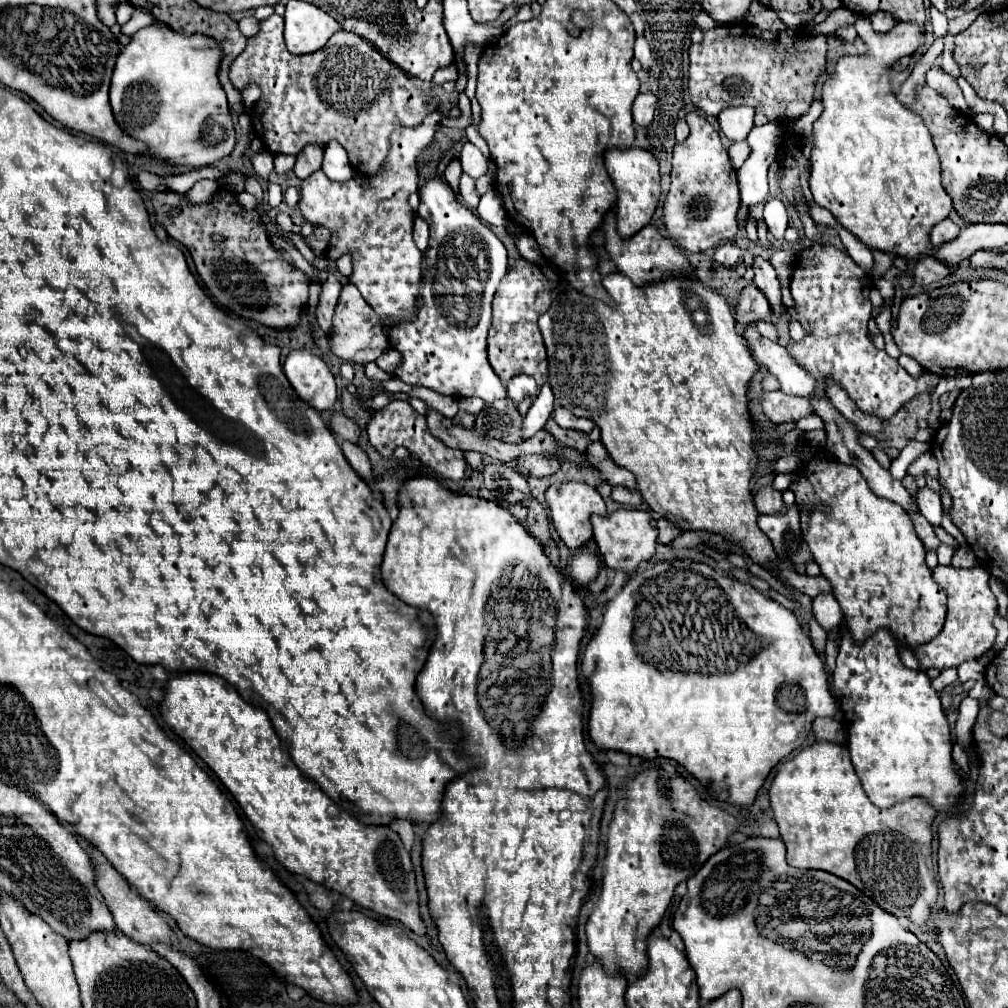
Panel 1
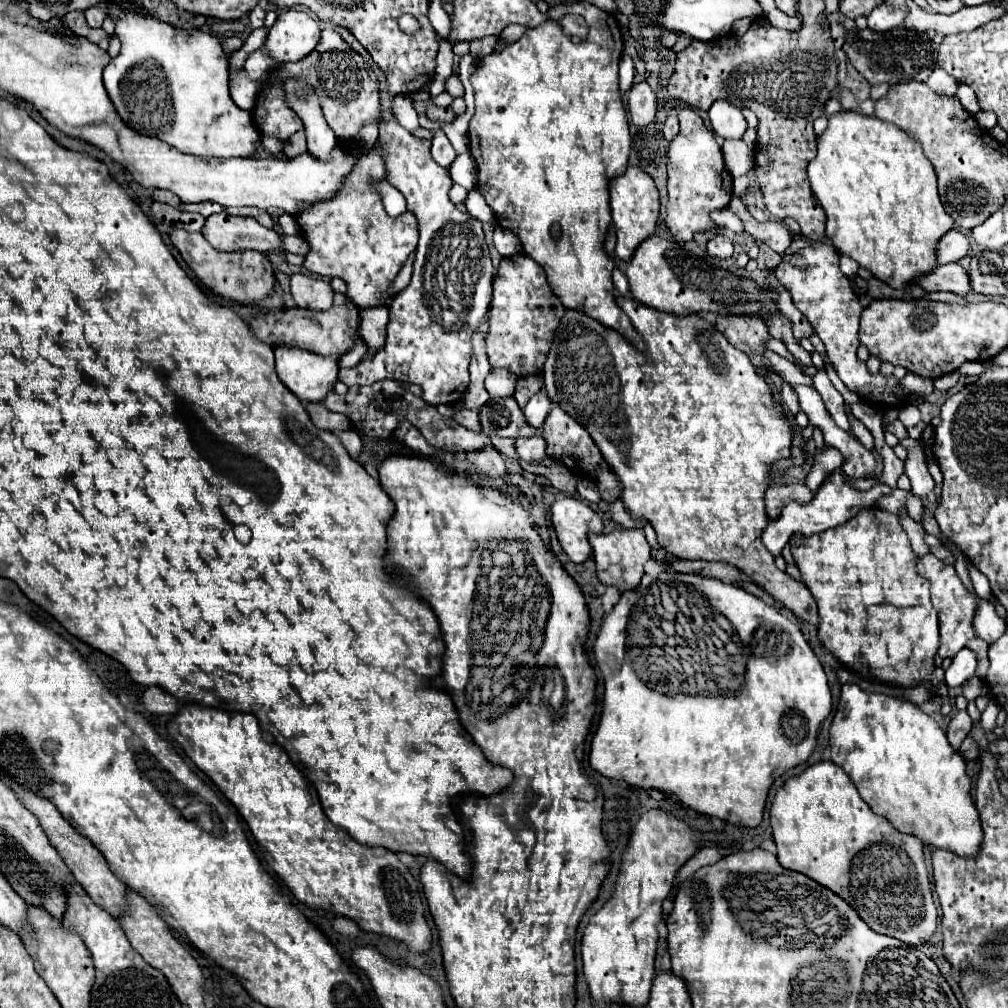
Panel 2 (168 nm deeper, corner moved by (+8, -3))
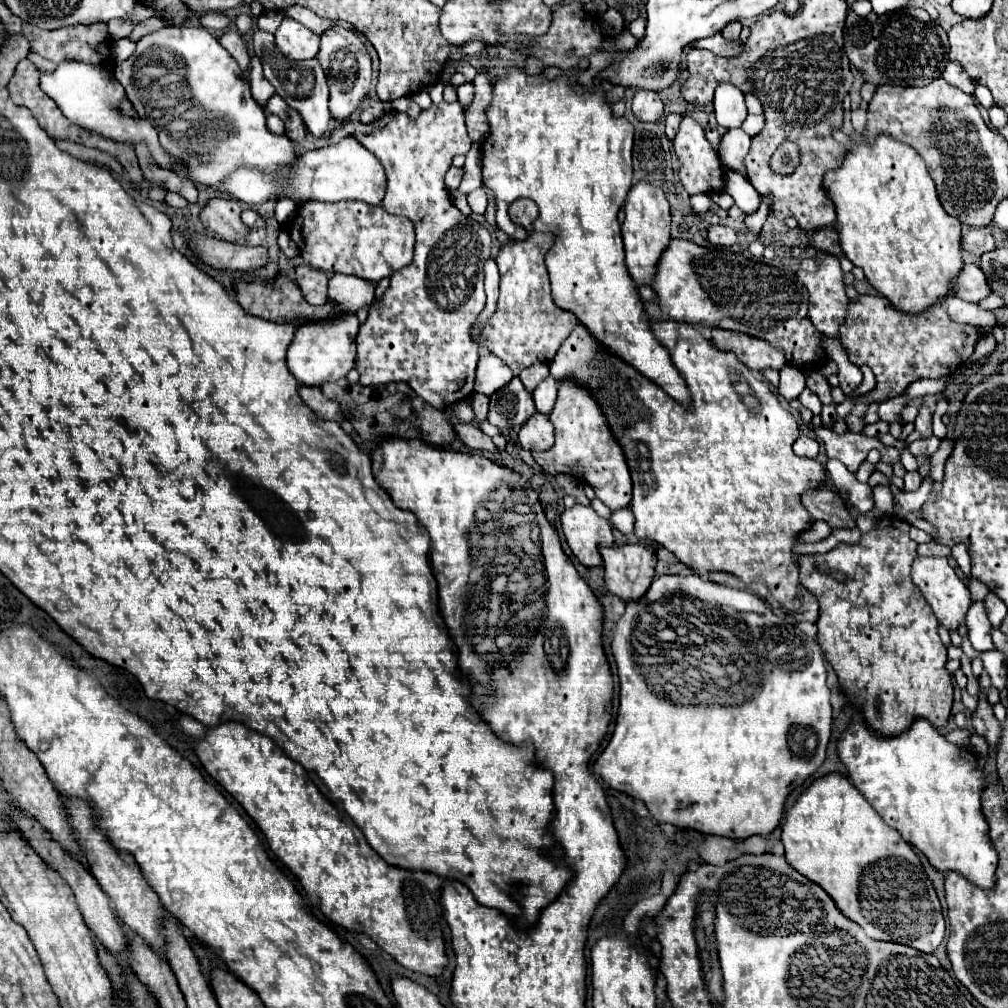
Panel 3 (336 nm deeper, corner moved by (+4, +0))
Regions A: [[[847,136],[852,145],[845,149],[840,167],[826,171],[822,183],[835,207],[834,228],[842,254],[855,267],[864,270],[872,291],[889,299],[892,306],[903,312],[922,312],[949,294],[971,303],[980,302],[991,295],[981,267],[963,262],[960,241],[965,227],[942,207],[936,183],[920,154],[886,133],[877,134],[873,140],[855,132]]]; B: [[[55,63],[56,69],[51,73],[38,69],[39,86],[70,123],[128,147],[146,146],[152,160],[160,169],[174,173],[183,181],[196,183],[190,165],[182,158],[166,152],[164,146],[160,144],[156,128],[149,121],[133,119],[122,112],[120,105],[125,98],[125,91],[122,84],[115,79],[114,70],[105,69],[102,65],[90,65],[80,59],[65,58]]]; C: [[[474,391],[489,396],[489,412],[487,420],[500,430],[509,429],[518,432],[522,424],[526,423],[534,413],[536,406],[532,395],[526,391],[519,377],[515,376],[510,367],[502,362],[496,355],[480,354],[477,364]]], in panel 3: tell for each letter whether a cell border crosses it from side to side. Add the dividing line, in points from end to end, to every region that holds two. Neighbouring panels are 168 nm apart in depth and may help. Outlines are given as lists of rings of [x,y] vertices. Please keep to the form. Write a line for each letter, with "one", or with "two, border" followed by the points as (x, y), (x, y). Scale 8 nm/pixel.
A: two, border (964, 263), (950, 282), (951, 293)
B: one
C: two, border (515, 376), (502, 387), (489, 396)

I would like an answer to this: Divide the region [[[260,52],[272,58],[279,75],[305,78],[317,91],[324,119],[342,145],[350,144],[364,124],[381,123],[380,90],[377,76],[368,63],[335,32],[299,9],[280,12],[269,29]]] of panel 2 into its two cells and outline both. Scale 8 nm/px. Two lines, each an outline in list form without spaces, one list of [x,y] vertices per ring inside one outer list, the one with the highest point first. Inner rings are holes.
[[[284,10],[269,29],[264,45],[259,48],[260,52],[277,64],[303,60],[318,45],[322,26],[305,11]]]
[[[322,26],[320,41],[309,56],[298,62],[277,64],[274,70],[279,75],[305,78],[313,86],[318,93],[324,119],[342,145],[350,144],[364,124],[379,125],[382,121],[377,76],[364,58],[334,31],[333,26]]]

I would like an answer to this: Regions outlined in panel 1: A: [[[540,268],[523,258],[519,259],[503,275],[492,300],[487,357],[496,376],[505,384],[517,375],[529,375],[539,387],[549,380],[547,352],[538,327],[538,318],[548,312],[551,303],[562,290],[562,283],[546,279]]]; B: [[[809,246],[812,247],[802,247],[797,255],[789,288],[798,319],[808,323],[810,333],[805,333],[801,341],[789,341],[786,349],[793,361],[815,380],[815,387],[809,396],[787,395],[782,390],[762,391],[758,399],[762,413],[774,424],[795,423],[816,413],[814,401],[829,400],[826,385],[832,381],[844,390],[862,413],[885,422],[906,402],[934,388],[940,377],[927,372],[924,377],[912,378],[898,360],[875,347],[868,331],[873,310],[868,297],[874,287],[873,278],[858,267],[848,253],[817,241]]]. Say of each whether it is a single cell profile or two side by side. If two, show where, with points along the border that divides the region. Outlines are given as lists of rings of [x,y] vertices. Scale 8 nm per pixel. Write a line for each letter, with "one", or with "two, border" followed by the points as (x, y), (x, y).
A: one
B: one

